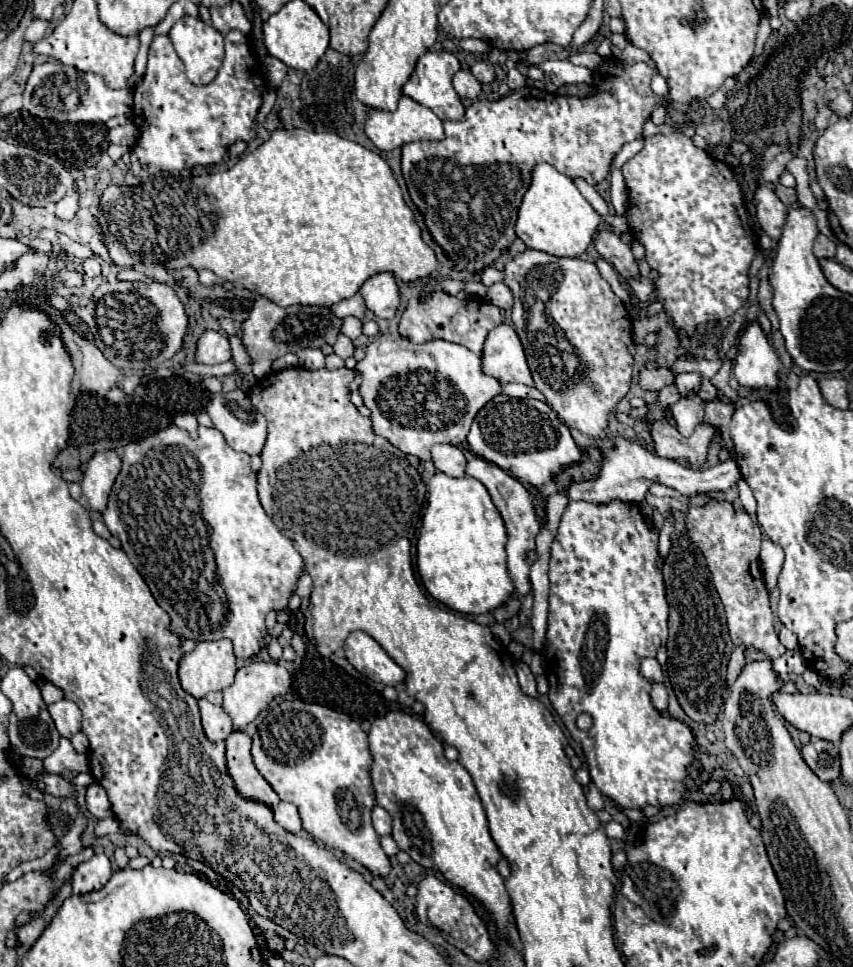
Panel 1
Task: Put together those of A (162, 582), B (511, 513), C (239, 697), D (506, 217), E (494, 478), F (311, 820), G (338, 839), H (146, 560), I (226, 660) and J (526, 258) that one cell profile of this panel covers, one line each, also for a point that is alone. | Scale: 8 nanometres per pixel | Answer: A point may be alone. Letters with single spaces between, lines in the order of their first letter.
A H
B E
C
D
F G
I
J

